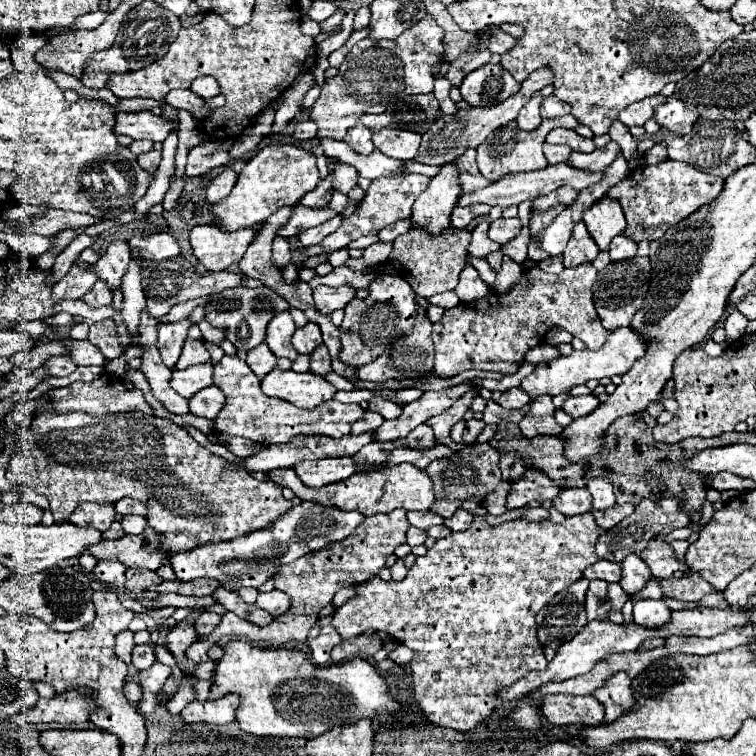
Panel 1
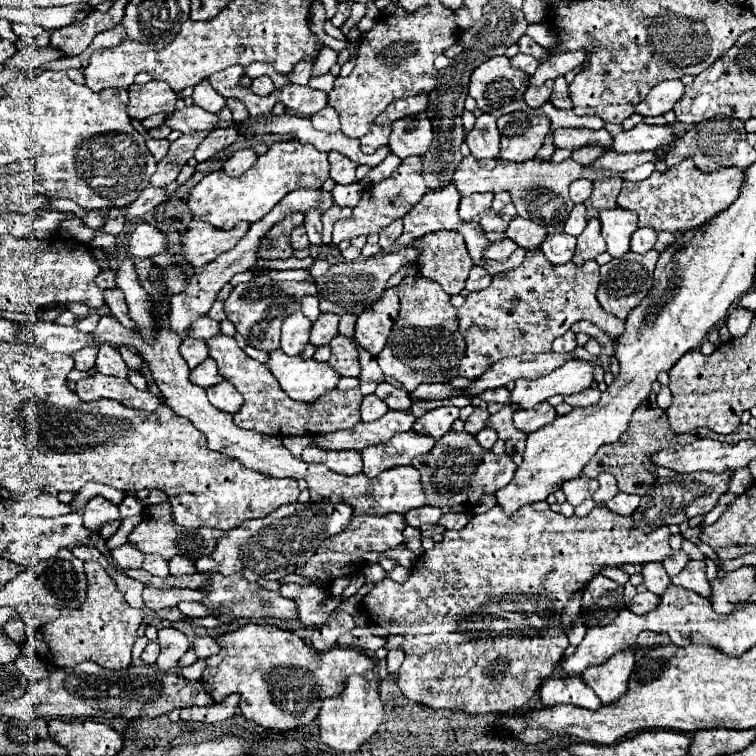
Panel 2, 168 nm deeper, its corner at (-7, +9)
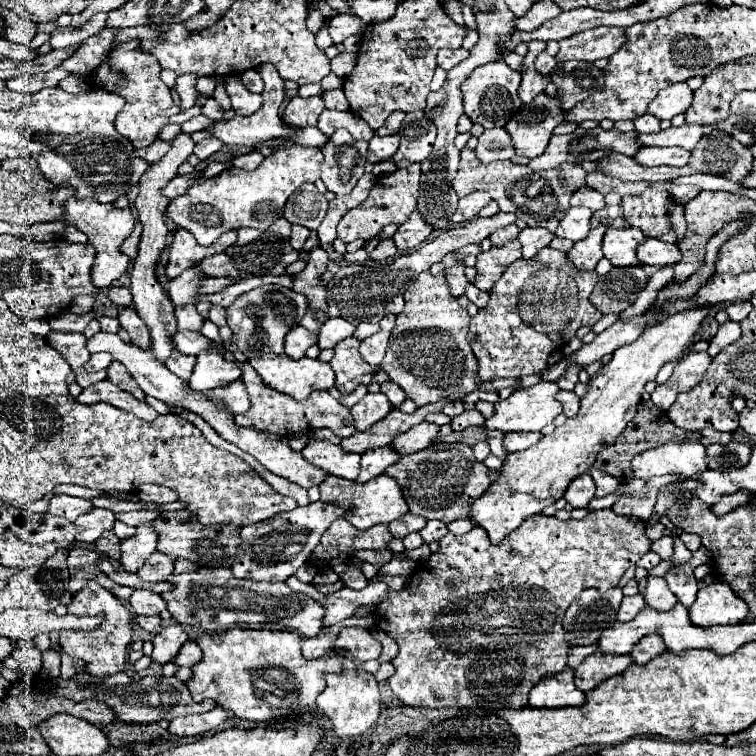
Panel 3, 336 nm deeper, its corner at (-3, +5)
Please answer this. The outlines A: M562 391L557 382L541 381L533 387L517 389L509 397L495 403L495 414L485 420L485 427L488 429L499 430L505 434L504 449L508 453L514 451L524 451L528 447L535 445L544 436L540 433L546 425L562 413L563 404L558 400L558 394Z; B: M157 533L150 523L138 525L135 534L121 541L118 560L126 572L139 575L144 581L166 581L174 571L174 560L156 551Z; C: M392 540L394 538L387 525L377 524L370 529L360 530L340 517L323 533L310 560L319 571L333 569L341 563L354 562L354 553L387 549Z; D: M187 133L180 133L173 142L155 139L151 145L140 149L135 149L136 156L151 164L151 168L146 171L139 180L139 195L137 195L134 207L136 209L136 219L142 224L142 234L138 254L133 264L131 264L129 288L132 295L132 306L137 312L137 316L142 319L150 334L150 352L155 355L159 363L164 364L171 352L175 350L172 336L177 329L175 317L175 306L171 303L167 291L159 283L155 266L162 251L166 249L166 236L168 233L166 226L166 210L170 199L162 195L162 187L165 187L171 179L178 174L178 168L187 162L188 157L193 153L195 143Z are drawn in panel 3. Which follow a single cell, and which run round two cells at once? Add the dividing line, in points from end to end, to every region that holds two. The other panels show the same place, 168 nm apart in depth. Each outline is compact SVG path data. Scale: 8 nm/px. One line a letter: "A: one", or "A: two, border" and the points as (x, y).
A: two, border (539, 431), (510, 431), (505, 434)
B: two, border (155, 549), (144, 561), (137, 573)
C: one
D: two, border (172, 142), (162, 158), (151, 164)

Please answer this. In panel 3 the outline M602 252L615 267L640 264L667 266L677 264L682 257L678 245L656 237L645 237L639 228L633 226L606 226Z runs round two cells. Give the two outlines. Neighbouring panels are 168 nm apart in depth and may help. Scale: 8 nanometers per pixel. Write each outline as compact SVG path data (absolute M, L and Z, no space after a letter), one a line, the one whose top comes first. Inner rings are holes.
M606 226L602 252L615 267L640 265L636 257L637 244L645 240L639 228Z
M646 237L642 243L637 244L636 257L643 265L667 266L677 264L682 253L674 243L667 243L656 237Z

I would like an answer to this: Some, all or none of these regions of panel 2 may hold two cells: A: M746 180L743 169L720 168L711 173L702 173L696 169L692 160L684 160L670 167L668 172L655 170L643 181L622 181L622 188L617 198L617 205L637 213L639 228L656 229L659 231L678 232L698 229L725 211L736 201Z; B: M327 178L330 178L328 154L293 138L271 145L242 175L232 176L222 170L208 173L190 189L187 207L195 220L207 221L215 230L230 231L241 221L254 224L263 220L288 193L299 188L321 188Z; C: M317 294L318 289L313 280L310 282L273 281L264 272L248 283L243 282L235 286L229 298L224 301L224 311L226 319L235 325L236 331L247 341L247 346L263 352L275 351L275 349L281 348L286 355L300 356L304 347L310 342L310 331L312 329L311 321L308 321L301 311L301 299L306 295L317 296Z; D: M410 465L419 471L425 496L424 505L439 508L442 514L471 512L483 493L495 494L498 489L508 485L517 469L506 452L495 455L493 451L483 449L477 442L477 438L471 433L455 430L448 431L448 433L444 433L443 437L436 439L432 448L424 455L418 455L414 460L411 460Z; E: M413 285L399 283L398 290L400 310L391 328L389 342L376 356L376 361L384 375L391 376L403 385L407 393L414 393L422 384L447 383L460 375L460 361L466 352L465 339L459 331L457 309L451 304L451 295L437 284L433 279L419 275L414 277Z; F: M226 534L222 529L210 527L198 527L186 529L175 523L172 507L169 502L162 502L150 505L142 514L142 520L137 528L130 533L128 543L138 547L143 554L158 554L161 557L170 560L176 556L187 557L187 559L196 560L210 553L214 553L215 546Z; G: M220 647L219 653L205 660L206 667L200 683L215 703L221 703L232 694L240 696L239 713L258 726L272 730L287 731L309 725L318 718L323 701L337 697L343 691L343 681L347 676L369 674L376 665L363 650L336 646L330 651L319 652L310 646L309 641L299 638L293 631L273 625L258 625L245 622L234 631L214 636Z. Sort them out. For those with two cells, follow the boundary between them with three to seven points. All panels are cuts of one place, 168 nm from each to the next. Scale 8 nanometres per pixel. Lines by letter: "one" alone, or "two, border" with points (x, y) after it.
A: one
B: one
C: two, border (300, 310), (292, 312), (282, 322), (279, 331), (280, 347)
D: one
E: one
F: one
G: one

